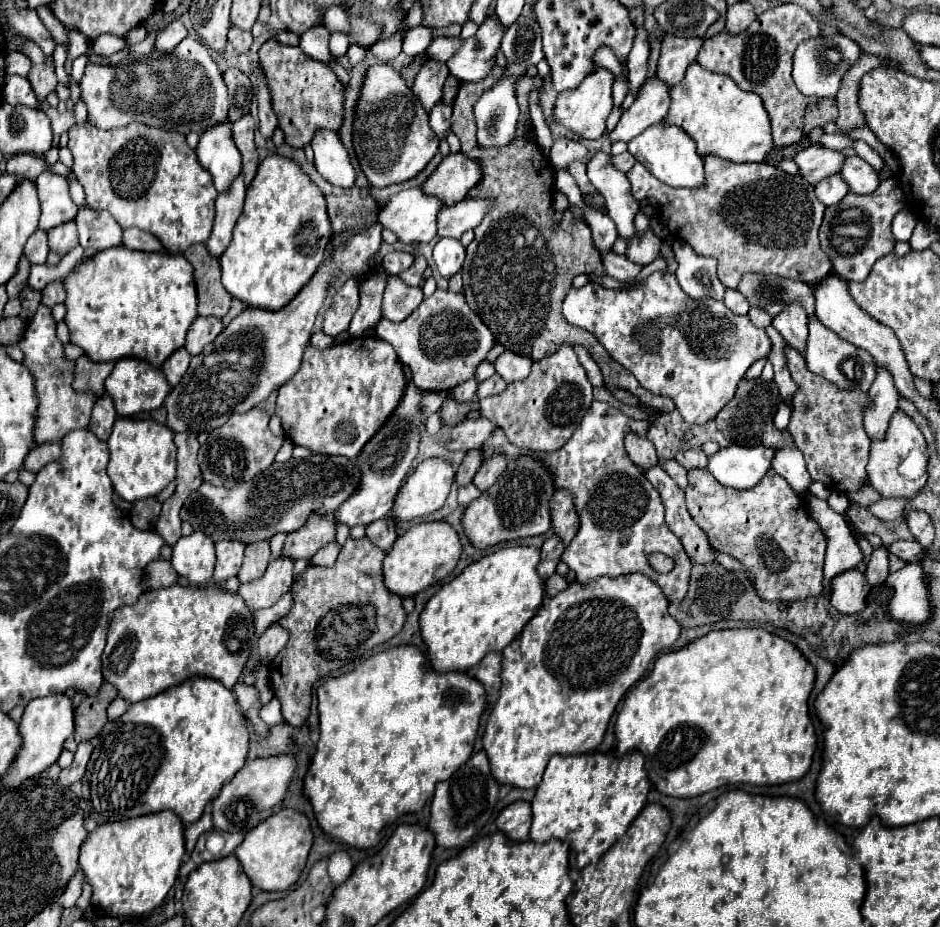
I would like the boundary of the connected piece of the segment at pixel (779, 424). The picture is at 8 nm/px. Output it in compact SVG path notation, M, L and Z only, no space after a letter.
M781 403L777 413L775 413L775 427L777 429L785 429L789 425L789 417L791 417L791 407L787 403Z

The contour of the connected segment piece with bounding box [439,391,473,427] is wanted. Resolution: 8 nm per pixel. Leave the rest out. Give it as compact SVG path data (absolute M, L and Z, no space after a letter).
M449 391L449 395L447 395L447 401L443 403L443 407L439 409L439 413L441 413L441 417L443 417L443 423L445 425L457 425L459 421L463 421L465 417L467 417L467 413L471 411L471 403L459 403L459 401L455 401L453 399L453 393Z

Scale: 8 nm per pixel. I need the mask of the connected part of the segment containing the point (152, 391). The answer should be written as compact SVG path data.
M119 359L115 363L115 369L111 371L111 375L105 381L105 391L115 401L115 409L121 417L159 409L163 405L169 389L171 389L171 385L167 385L163 371L153 365L147 365L147 361L141 361L141 359Z

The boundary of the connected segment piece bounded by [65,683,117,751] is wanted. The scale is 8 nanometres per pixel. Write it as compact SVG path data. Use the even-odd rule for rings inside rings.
M103 683L95 697L85 697L79 707L75 707L75 731L73 737L65 741L65 749L75 751L81 741L95 737L107 723L107 705L117 697L117 689L111 683Z

